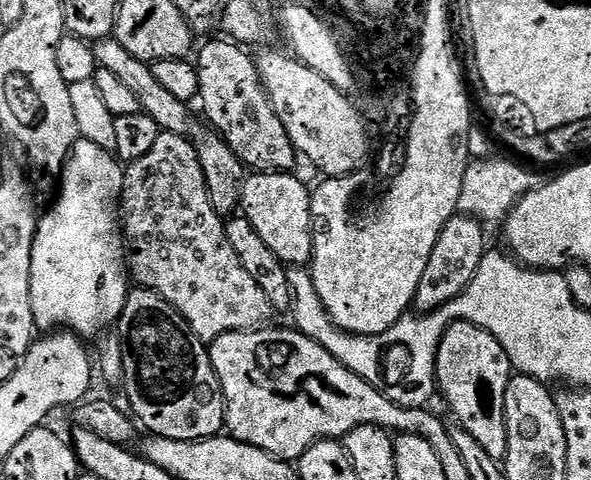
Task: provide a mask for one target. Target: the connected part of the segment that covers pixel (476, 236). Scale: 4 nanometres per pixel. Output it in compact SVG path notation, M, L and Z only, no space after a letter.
M456 214L446 222L415 293L413 306L418 313L431 313L441 310L445 304L454 303L474 280L477 268L487 253L483 229L484 225L476 218L462 214Z

